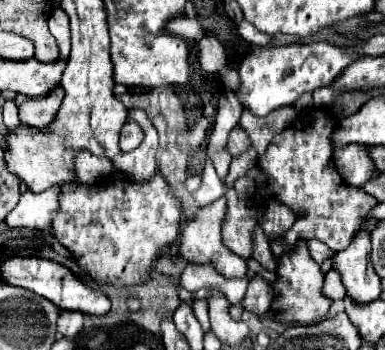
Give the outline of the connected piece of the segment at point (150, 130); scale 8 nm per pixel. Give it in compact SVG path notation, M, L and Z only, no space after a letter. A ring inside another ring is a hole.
M131 110L128 112L128 116L132 117L136 123L140 123L146 137L144 137L142 145L138 147L138 155L118 155L113 160L113 166L116 169L120 167L120 171L128 173L130 177L152 177L152 173L156 171L158 133L156 133L154 125L150 123L150 119L146 117L144 111Z

